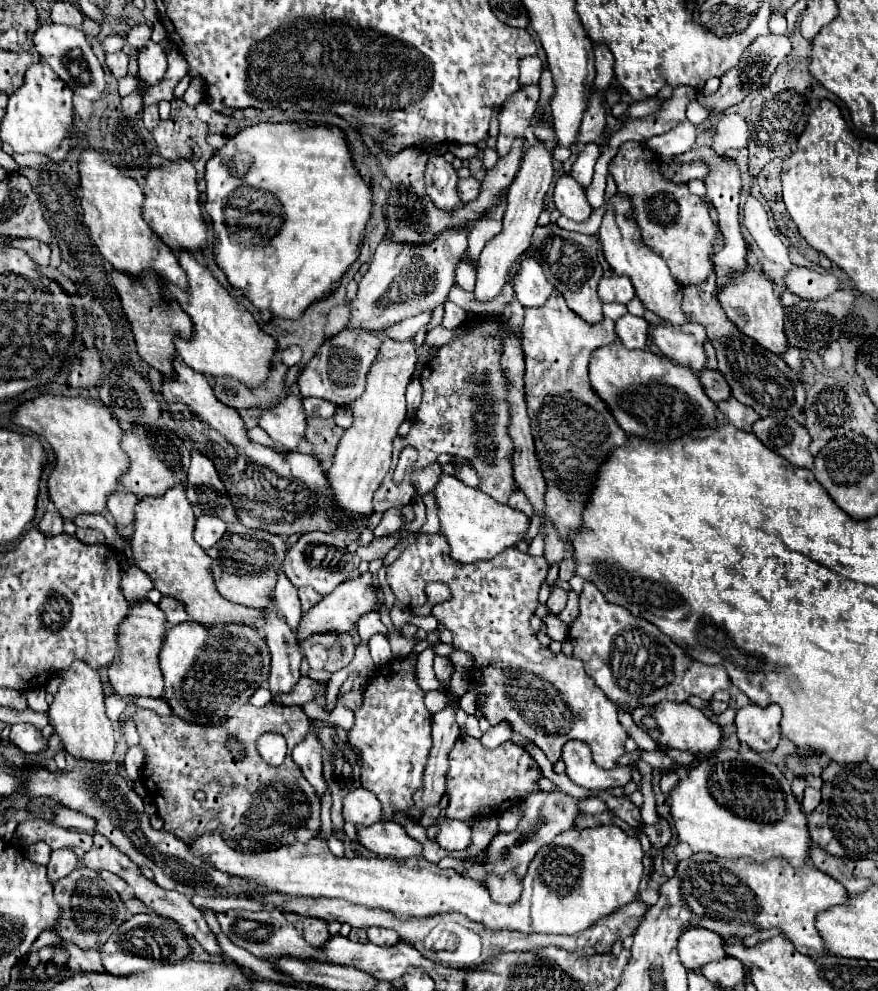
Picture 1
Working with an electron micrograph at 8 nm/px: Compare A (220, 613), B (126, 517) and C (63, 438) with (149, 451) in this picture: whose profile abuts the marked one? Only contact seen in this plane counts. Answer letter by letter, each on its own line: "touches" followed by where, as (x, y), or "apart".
A: touches (165, 492)
B: touches (130, 491)
C: touches (126, 454)

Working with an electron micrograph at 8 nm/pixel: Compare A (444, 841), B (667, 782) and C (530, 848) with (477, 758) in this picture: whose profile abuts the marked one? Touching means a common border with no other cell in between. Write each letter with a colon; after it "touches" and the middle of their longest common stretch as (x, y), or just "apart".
A: touches (455, 818)
B: apart
C: touches (528, 796)

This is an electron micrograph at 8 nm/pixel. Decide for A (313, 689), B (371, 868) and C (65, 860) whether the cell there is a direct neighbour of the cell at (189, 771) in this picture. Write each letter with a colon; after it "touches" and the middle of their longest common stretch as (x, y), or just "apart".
A: touches (285, 705)
B: touches (266, 849)
C: apart

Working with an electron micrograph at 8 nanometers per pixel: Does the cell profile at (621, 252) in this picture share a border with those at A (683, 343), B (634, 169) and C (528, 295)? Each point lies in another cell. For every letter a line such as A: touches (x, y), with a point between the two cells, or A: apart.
A: touches (676, 324)
B: touches (647, 242)
C: apart

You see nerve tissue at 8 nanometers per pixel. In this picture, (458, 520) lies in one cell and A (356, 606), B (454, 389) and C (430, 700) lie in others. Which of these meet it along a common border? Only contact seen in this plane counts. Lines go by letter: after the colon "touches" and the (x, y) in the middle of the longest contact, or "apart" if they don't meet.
A: apart
B: touches (492, 496)
C: apart

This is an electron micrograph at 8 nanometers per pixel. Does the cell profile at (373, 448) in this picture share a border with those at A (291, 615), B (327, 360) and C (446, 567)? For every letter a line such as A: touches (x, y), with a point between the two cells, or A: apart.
A: apart
B: touches (368, 372)
C: apart

